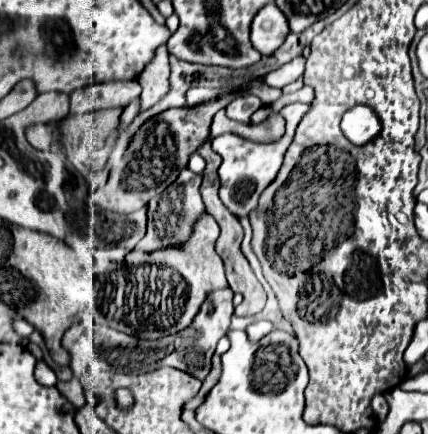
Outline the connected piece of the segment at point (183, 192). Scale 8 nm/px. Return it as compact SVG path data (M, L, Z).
M184 168L176 182L172 182L164 192L156 194L150 200L150 204L148 204L150 206L148 208L148 232L138 242L140 250L154 252L154 250L164 248L164 246L182 244L184 240L190 238L194 222L204 212L204 202L200 198L200 182L202 182L200 174L194 174L190 168Z

